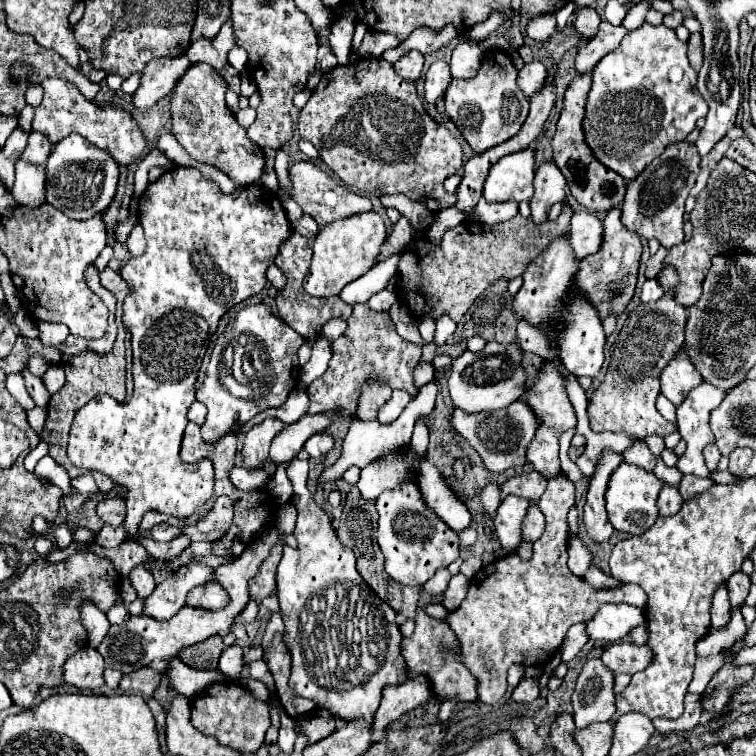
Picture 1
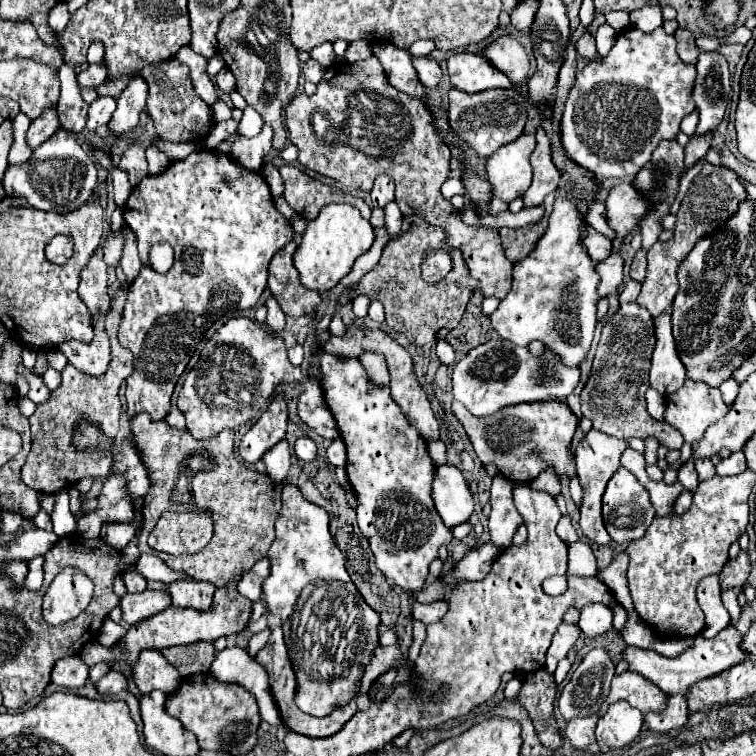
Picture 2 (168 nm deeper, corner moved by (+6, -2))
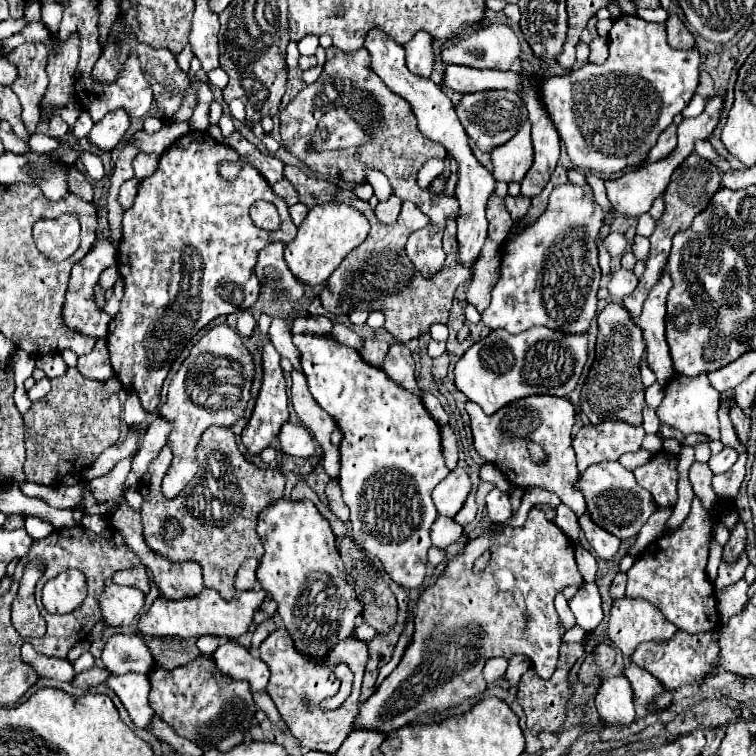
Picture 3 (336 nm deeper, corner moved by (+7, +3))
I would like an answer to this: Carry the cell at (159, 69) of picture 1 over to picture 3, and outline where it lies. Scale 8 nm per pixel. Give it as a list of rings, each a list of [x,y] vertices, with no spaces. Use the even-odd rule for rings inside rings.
[[[114,110],[112,114],[106,114],[100,122],[94,124],[94,128],[88,134],[88,140],[100,150],[112,150],[124,138],[128,126],[130,126],[128,114],[124,110]]]

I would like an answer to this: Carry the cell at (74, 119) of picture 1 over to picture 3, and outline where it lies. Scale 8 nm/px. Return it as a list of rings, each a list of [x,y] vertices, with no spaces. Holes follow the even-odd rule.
[[[26,42],[12,50],[8,56],[12,64],[18,68],[18,80],[14,82],[12,90],[18,94],[22,102],[22,120],[30,134],[36,132],[36,124],[40,120],[38,104],[48,88],[48,48],[42,42]]]

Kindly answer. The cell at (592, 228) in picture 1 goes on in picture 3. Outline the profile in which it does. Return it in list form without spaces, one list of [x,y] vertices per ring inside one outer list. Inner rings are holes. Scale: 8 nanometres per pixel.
[[[612,232],[612,234],[608,234],[608,238],[604,240],[604,246],[608,248],[608,252],[610,252],[612,256],[620,256],[620,254],[624,254],[624,250],[626,250],[626,238],[624,238],[624,234]]]

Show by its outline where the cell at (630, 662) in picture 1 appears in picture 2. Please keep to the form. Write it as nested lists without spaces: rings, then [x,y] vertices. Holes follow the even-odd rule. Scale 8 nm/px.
[[[727,625],[713,639],[703,639],[701,635],[695,637],[695,645],[675,659],[663,657],[653,649],[639,649],[639,647],[627,647],[621,653],[621,657],[629,663],[629,671],[641,673],[645,679],[661,685],[661,689],[671,695],[673,693],[687,695],[693,683],[699,683],[701,679],[709,679],[709,675],[717,675],[717,671],[725,671],[725,667],[733,667],[733,663],[743,663],[745,659],[749,659],[749,655],[741,651],[741,633],[733,625]]]

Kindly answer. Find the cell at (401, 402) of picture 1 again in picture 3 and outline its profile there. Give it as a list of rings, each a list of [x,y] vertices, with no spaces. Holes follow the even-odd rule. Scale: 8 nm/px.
[[[296,334],[294,344],[302,356],[302,370],[308,380],[310,394],[344,432],[340,444],[338,482],[342,488],[344,504],[350,508],[352,536],[356,544],[376,556],[384,564],[386,574],[396,584],[408,590],[420,588],[426,574],[426,552],[432,546],[430,526],[438,516],[430,494],[434,486],[450,474],[442,456],[440,426],[428,414],[420,402],[420,396],[404,390],[400,384],[388,378],[384,370],[364,362],[354,348],[328,338],[328,334]]]

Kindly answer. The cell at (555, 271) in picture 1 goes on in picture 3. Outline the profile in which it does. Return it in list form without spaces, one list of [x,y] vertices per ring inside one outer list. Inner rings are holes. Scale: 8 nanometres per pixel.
[[[588,184],[556,186],[548,198],[548,206],[544,214],[534,224],[512,232],[510,238],[506,238],[506,242],[502,244],[500,278],[496,282],[496,288],[492,288],[492,300],[482,314],[482,322],[492,330],[504,328],[510,334],[520,334],[534,326],[546,326],[552,330],[560,330],[564,334],[586,332],[596,314],[596,292],[600,284],[596,240],[606,216],[608,210],[596,204],[592,188]]]

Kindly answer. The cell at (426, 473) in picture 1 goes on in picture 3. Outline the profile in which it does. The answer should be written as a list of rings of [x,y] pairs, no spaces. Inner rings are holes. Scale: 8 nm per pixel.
[[[454,468],[432,492],[432,500],[436,504],[438,514],[442,516],[456,516],[462,508],[466,496],[470,494],[470,478],[462,468]]]

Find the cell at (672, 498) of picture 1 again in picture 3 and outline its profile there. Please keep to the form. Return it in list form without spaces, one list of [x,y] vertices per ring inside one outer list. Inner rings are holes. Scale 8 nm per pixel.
[[[666,452],[652,456],[652,462],[634,470],[636,482],[648,490],[658,508],[676,504],[676,486],[678,486],[678,458]]]

